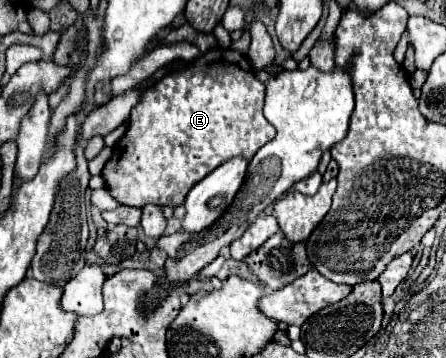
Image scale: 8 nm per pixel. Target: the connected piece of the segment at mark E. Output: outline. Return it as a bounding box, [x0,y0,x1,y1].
[102,48,276,208]

